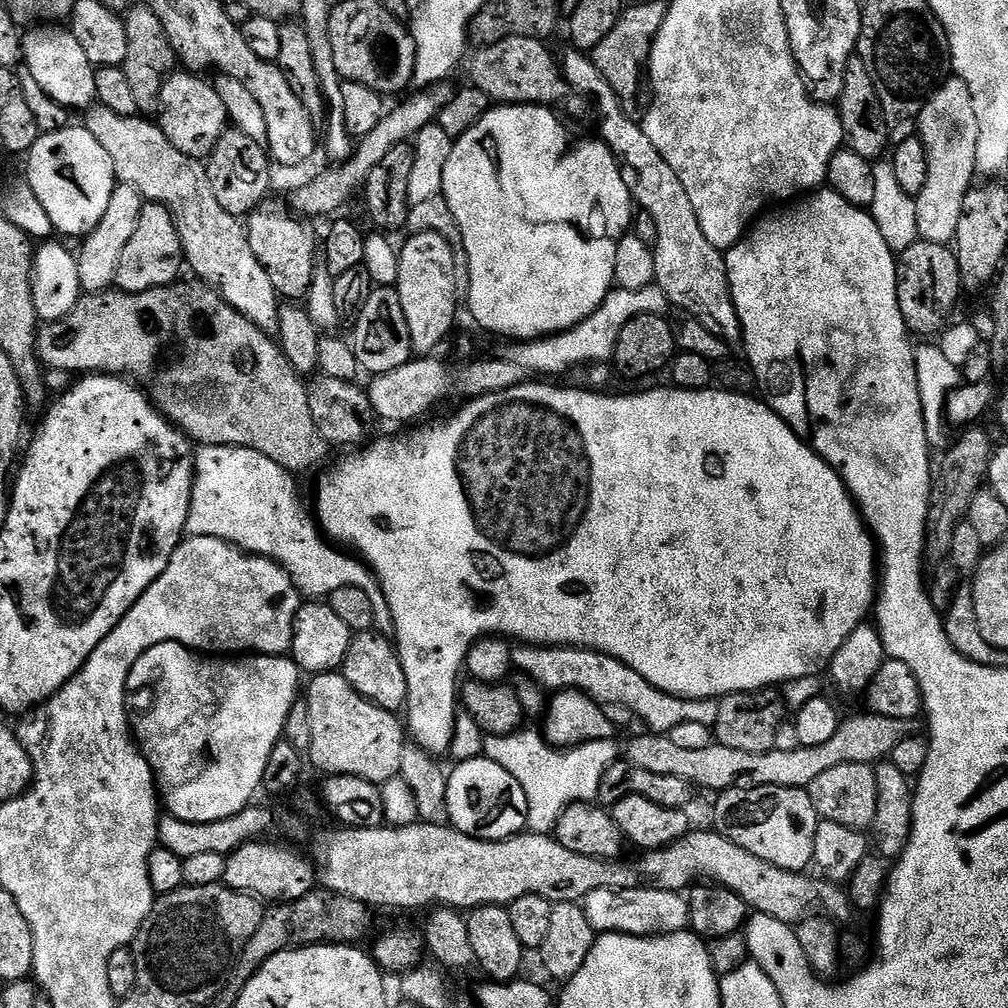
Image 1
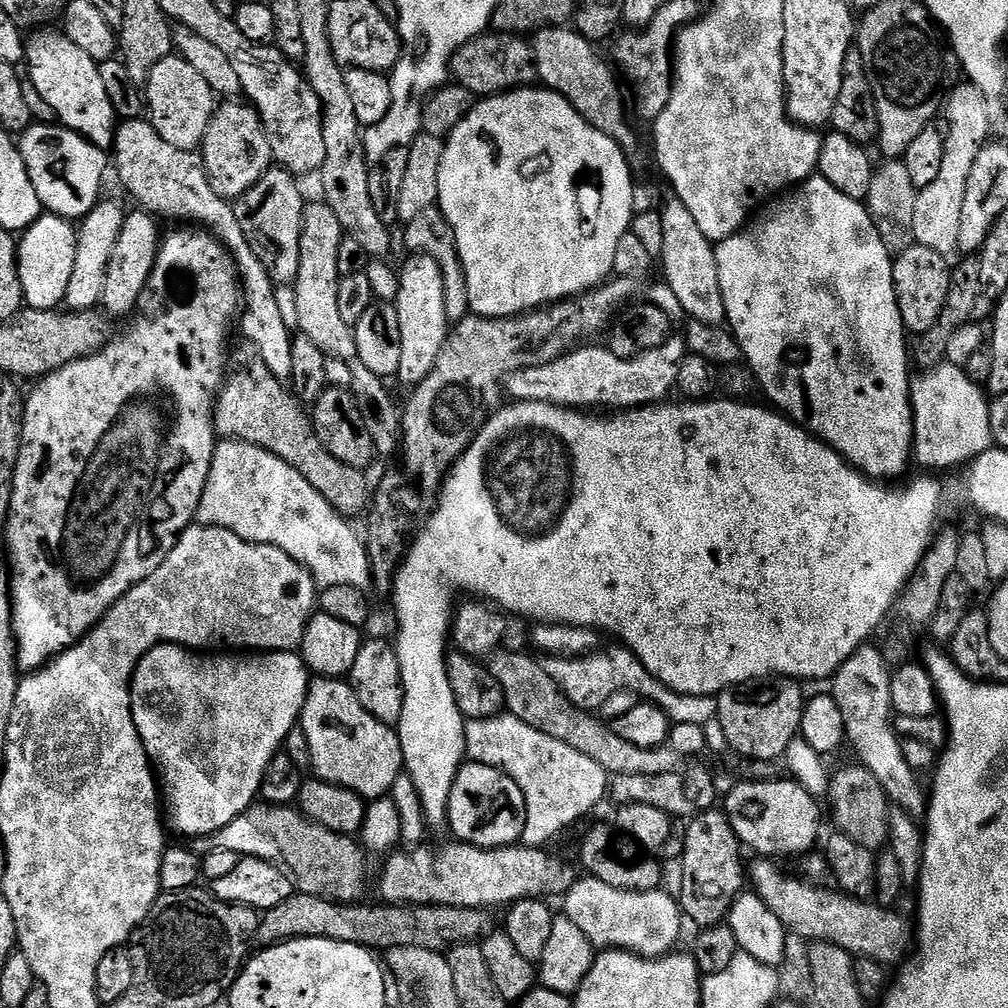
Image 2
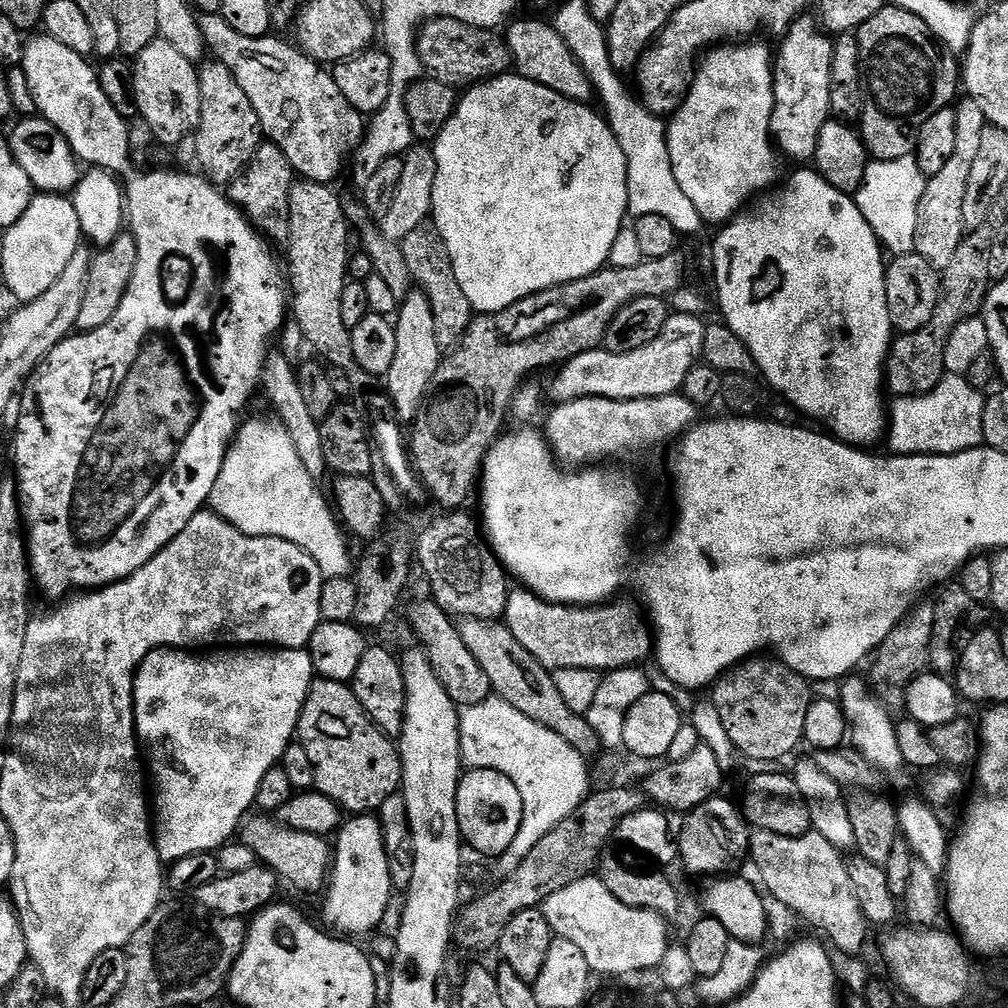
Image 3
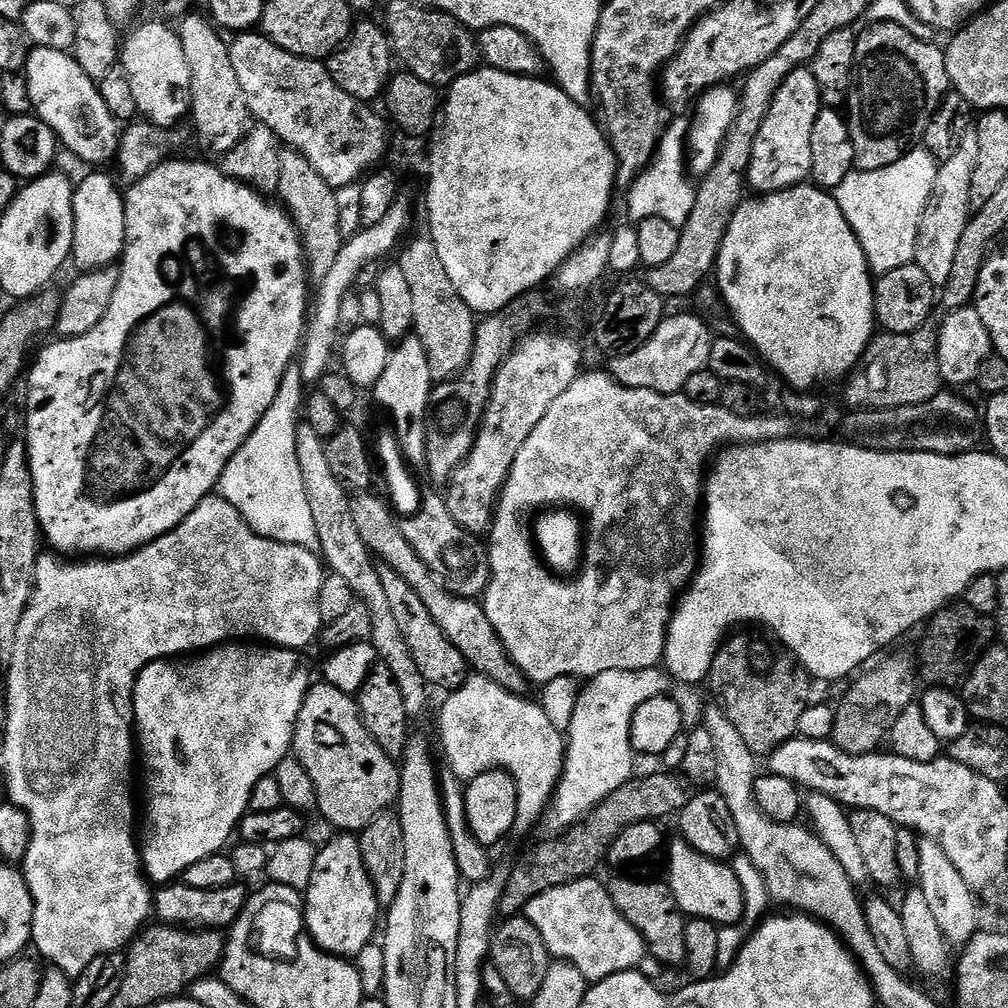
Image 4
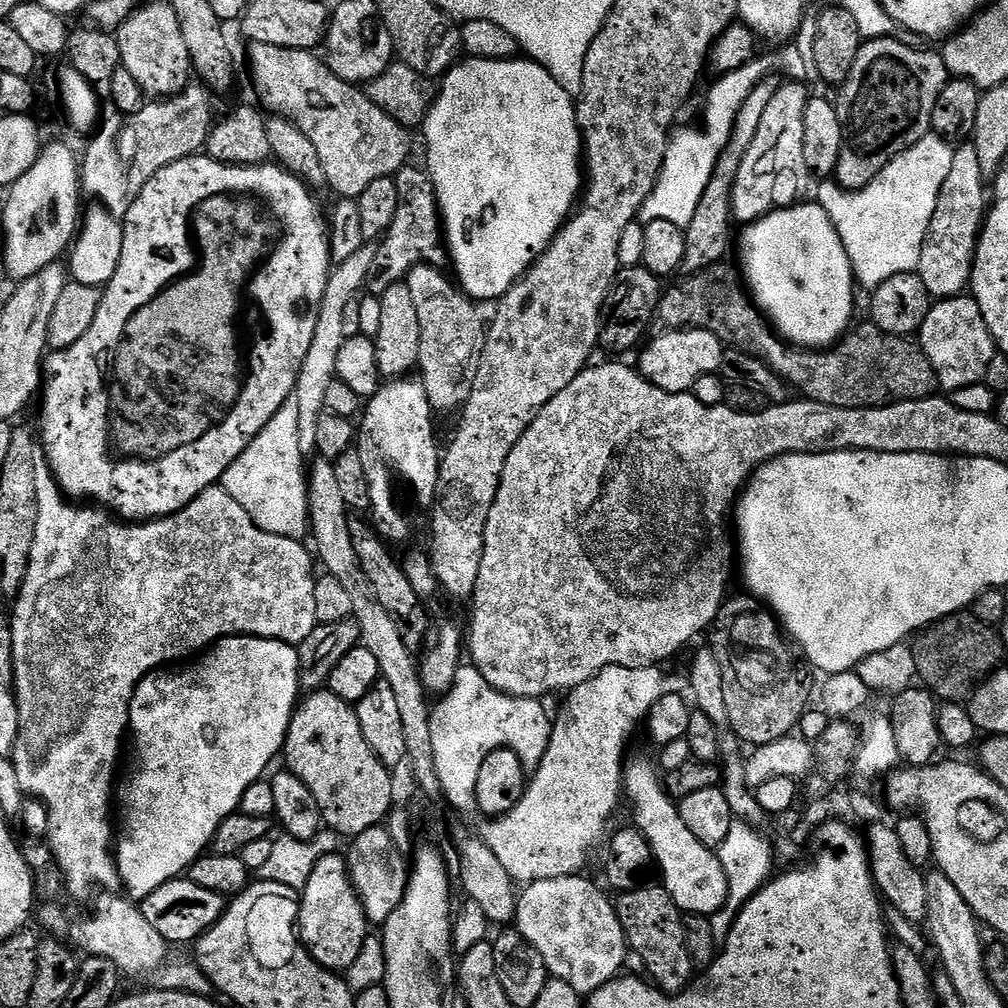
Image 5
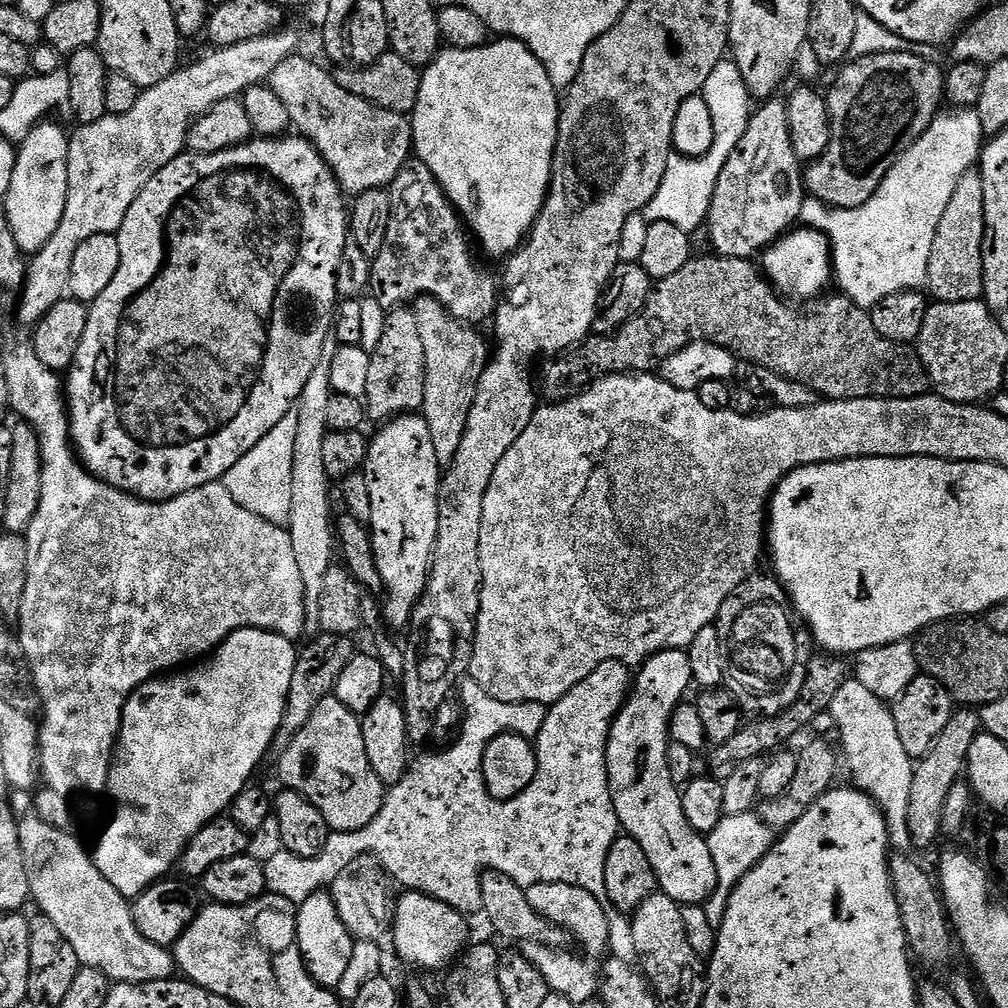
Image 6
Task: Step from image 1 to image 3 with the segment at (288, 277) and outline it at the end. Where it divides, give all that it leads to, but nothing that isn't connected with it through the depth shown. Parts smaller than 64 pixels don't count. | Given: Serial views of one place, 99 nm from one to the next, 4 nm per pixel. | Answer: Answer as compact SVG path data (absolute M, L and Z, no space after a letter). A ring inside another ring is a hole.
M261 143L247 168L226 186L226 195L248 217L248 223L269 241L287 241L290 230L288 192L294 183L294 173L286 154L276 144Z

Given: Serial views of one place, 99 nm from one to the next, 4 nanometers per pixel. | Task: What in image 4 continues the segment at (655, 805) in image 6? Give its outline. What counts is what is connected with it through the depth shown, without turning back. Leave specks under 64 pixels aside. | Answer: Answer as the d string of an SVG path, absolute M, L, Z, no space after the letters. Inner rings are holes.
M676 838L668 852L668 877L666 883L672 889L672 896L678 902L685 917L709 920L717 926L738 924L744 918L744 895L734 874L731 863L711 860L694 852L682 838Z

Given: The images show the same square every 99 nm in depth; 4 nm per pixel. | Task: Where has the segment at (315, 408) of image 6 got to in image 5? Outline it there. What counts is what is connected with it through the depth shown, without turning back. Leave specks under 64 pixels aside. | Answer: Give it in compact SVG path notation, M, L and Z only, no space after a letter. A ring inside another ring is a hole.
M365 246L360 248L346 262L335 265L332 275L328 278L326 294L320 307L318 326L314 326L314 342L310 342L310 354L302 362L302 370L298 374L294 399L298 402L298 450L302 450L305 458L316 452L318 442L318 418L323 416L326 409L326 390L330 382L336 379L338 366L338 350L342 350L345 339L342 334L342 317L347 304L361 295L360 287L367 285L370 280L370 262L374 262L376 248Z

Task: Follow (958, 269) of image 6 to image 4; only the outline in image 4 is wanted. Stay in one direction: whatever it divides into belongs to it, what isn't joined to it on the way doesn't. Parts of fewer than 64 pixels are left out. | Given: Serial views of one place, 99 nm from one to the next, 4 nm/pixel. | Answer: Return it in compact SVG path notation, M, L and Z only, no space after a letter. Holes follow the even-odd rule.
M972 142L965 143L962 150L943 161L936 173L936 185L928 209L922 214L914 262L922 270L926 270L926 278L930 278L930 282L937 286L943 286L950 278L950 270L954 267L954 254L958 251L958 241L966 231L966 222L974 211L970 206L970 178L974 174L975 165L976 145Z

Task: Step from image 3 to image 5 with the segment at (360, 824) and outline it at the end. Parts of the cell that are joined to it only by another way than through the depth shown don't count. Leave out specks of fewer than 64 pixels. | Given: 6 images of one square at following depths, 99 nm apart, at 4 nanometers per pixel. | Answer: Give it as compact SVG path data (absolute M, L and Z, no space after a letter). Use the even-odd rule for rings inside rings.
M340 854L322 857L314 866L299 898L298 935L304 947L324 968L337 974L347 973L362 950L362 942L370 935L364 907L348 873L347 859Z

